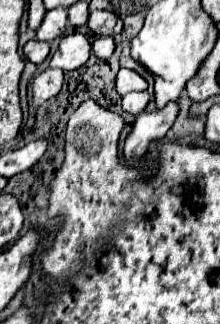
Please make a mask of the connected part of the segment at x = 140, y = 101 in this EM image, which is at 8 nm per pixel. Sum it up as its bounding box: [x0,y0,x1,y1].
[123,91,149,115]

